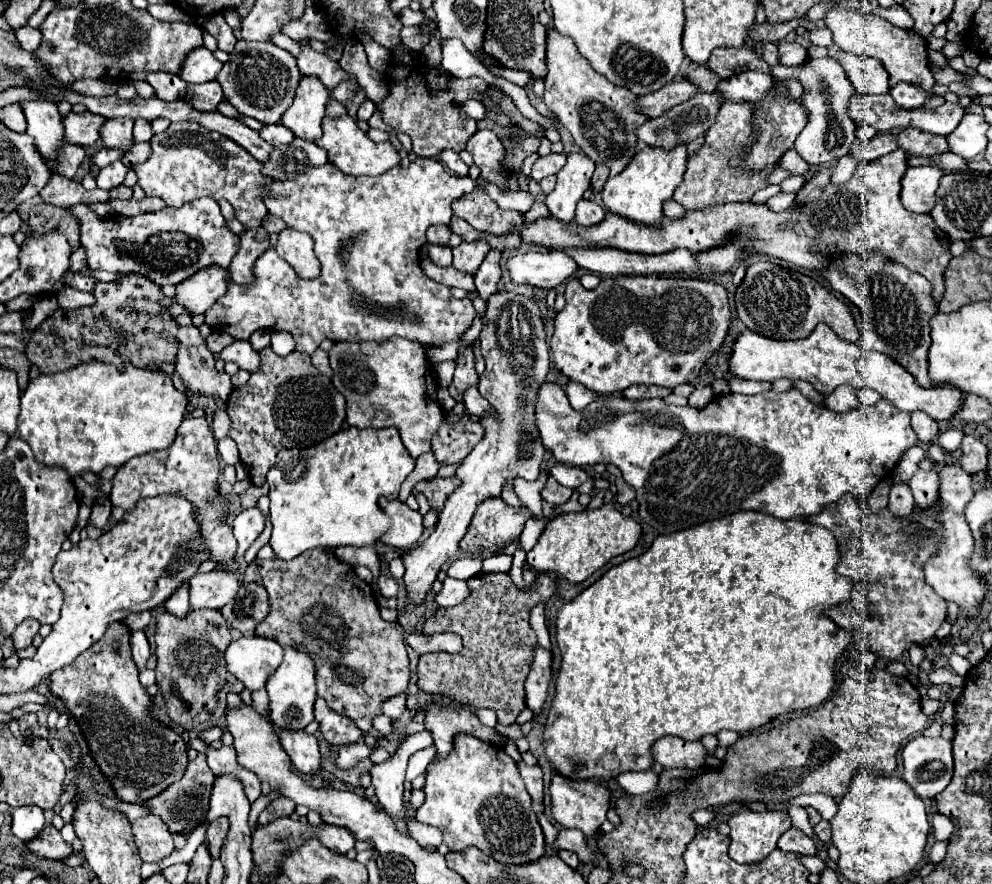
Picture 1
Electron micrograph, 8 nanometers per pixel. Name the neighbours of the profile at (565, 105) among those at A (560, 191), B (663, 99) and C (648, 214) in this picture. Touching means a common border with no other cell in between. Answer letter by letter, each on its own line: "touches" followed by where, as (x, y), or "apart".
A: touches (589, 158)
B: touches (639, 109)
C: touches (627, 164)

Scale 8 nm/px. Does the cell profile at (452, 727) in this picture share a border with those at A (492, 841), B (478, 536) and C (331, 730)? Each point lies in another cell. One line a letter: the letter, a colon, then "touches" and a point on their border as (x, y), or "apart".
A: touches (469, 735)
B: apart
C: apart

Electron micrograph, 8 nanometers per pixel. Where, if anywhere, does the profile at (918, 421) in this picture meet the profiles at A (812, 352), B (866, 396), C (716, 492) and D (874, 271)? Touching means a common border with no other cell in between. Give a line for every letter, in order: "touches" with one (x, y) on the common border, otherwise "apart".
A: touches (926, 414)
B: apart
C: touches (913, 430)
D: apart

